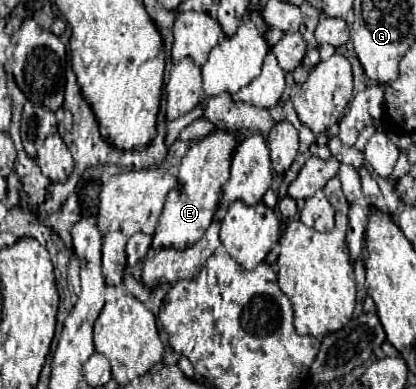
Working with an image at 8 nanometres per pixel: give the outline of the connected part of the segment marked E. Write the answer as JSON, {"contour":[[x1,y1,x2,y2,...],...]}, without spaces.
{"contour":[[215,128,209,136,197,140,181,160,181,164,173,170,173,176,177,178,177,188,169,190,163,212,159,216,157,232,153,236,153,246,175,246,185,248,195,244,205,230,209,228,213,214,221,200,221,188,229,178,229,166,235,146,239,144,239,138,231,134,229,130]]}

